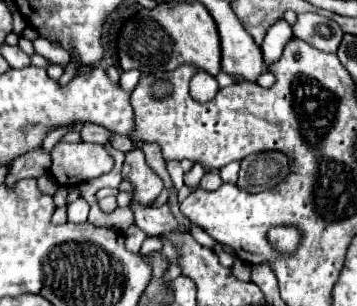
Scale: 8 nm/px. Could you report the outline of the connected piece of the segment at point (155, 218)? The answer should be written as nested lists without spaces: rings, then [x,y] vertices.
[[[134,201],[130,203],[134,217],[136,217],[136,225],[146,233],[146,235],[156,235],[156,231],[180,231],[180,233],[188,233],[184,225],[180,225],[174,217],[174,213],[170,211],[170,203],[164,203],[160,207],[140,207]]]

